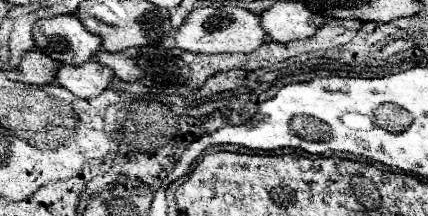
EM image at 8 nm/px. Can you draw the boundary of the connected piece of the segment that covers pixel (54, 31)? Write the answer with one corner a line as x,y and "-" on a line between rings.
54,16
34,24
36,46
50,58
80,66
102,50
102,38
90,34
82,22
72,16

